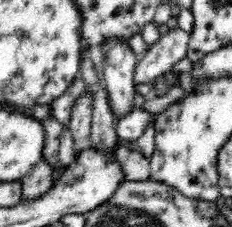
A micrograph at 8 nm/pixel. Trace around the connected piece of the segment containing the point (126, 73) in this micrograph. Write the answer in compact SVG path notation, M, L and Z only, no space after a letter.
M112 38L100 46L108 101L116 120L126 118L135 109L134 95L137 89L133 84L133 76L137 60L136 52L130 47L129 41Z

